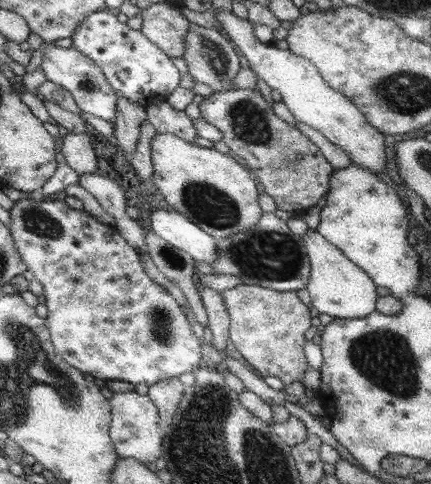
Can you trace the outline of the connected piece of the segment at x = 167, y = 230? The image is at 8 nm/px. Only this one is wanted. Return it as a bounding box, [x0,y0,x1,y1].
[149,208,218,264]

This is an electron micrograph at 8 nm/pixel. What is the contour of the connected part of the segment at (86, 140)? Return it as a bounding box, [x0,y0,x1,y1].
[62,132,100,174]

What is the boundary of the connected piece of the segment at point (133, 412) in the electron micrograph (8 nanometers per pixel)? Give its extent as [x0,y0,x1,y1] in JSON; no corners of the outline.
[111,390,164,463]

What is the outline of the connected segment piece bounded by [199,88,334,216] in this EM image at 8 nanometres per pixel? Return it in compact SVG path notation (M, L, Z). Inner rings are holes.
M240 88L212 93L200 102L199 109L202 118L222 132L222 141L231 150L231 154L251 171L252 176L260 180L261 192L272 196L278 209L300 216L312 206L317 206L318 200L331 192L330 178L334 172L332 164L327 161L326 156L322 156L323 152L320 152L319 147L299 127L284 121L272 110L260 91Z

